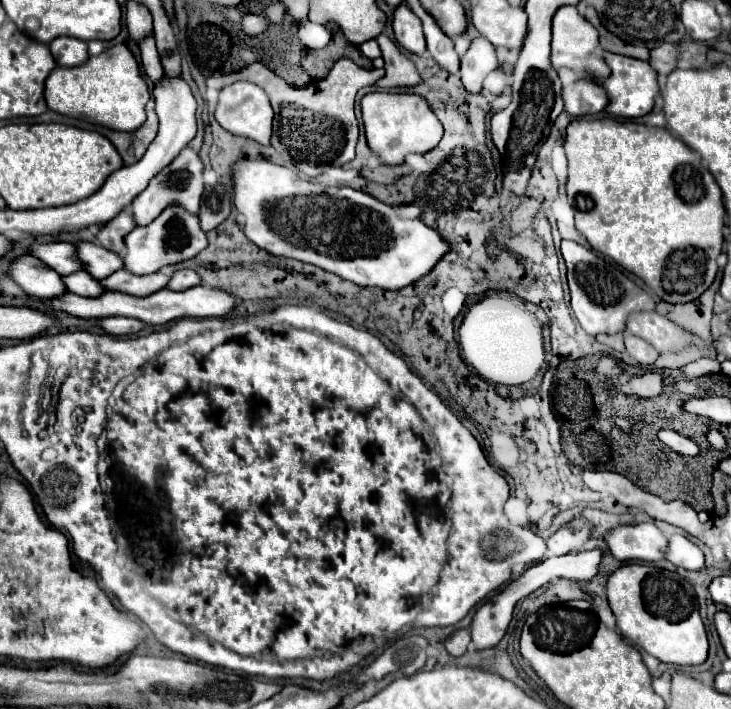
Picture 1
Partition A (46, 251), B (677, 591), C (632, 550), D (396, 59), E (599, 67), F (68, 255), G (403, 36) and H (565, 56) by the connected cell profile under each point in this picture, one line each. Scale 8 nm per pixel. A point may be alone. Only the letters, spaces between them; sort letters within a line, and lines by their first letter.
A F
B
C
D
E H
G

